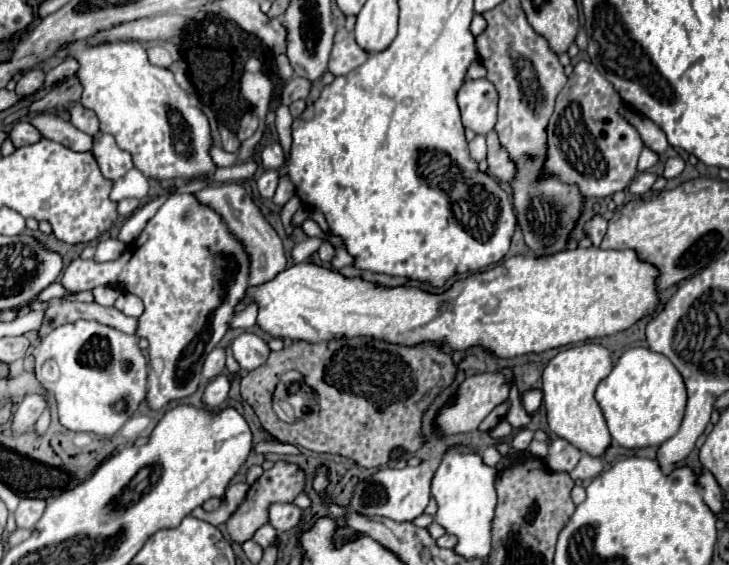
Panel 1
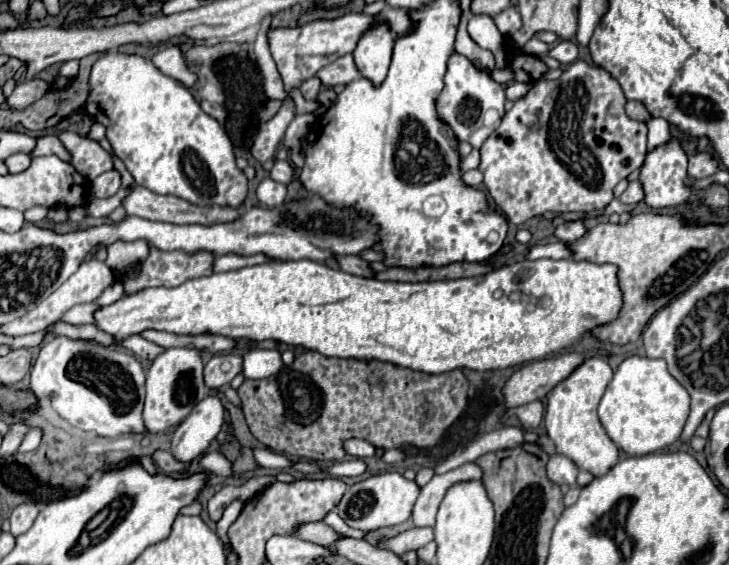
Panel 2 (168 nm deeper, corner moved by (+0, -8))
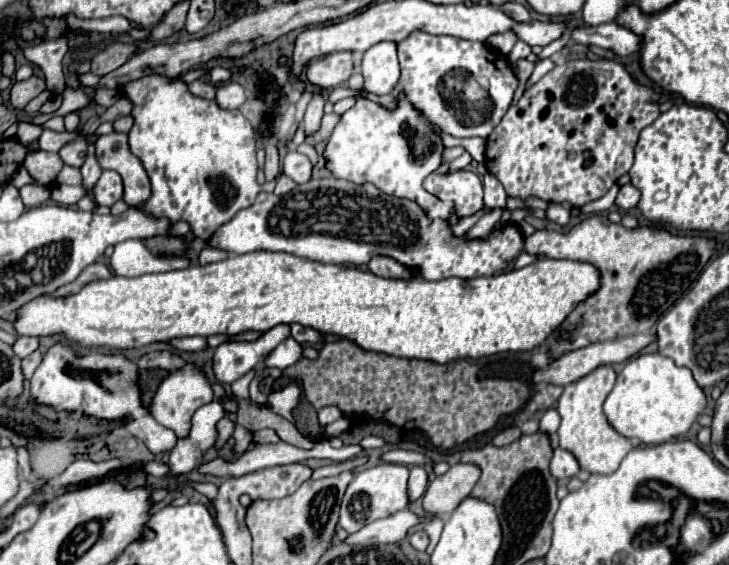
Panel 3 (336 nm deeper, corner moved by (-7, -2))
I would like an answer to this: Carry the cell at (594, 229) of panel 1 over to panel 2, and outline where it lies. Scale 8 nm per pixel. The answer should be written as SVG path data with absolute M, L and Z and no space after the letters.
M578 220L578 222L560 224L560 226L556 228L556 238L562 240L562 242L576 242L576 240L580 240L586 232L588 232L586 224L584 224L582 220Z

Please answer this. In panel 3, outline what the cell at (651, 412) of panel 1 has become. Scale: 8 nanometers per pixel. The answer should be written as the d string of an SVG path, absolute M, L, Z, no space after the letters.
M641 354L631 358L619 372L603 412L621 436L637 438L643 444L663 444L685 434L705 406L707 398L689 368L681 368L661 354Z

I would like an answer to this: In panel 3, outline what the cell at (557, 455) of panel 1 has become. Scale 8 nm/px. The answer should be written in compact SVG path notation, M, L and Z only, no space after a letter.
M555 448L549 468L555 478L571 478L579 472L579 464L577 464L575 456L563 448Z

